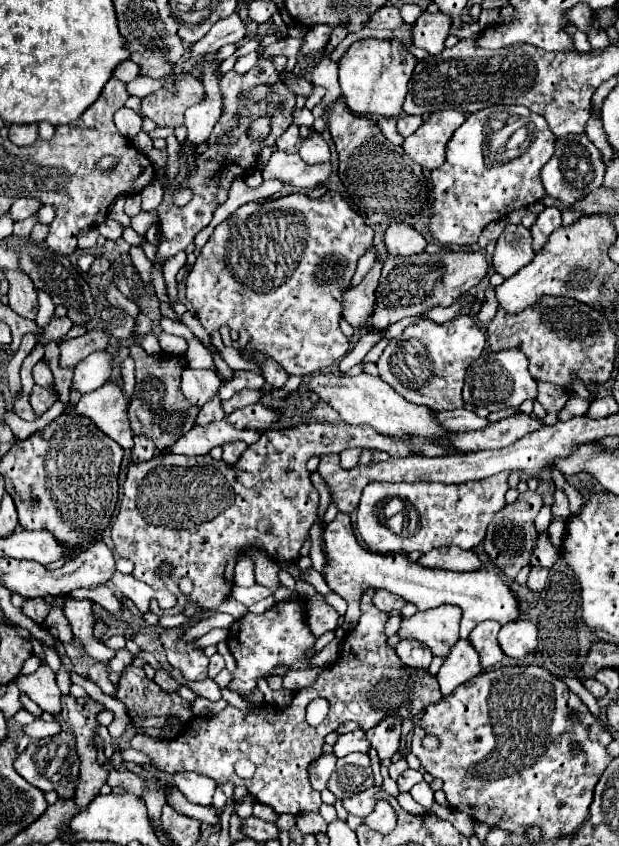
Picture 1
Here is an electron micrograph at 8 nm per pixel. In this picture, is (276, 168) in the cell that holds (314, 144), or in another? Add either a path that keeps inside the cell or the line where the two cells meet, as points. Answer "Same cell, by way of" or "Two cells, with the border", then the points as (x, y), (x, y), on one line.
Two cells, with the border (296, 150), (298, 154), (303, 158), (303, 161), (306, 161), (307, 163), (309, 163), (309, 165), (316, 165), (317, 163), (324, 163), (330, 161)

